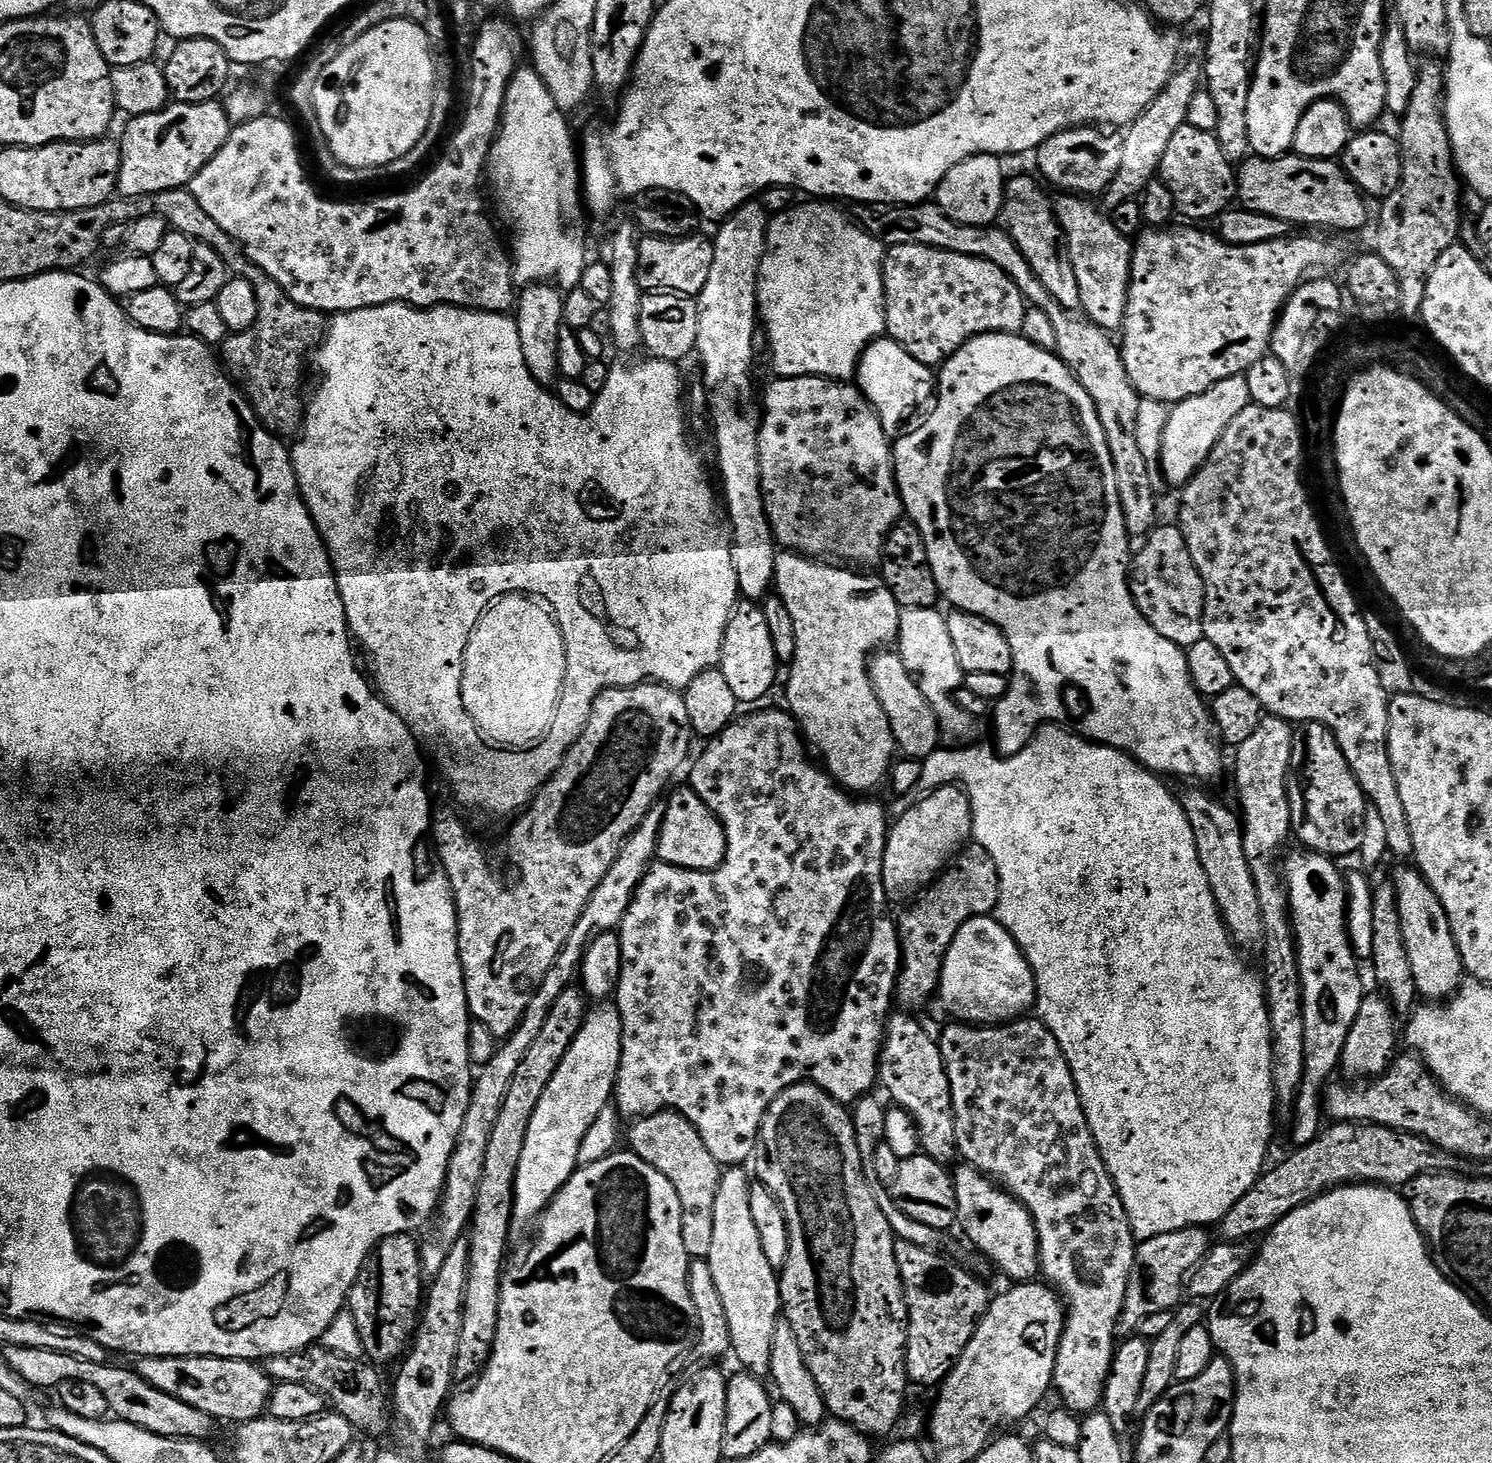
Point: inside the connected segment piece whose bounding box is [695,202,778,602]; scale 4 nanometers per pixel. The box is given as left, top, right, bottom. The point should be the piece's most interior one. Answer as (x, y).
(727, 314)

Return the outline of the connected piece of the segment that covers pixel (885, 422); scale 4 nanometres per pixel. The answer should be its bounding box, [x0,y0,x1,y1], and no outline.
[854,338,934,434]

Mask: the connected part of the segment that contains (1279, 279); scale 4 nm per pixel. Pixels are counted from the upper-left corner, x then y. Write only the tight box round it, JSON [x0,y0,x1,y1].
[1120,226,1336,406]

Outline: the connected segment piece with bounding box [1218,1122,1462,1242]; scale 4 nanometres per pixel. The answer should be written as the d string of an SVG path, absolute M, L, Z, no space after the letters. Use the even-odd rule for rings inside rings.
M1332 1122L1327 1125L1316 1137L1314 1142L1299 1145L1281 1164L1269 1167L1260 1173L1259 1178L1230 1206L1230 1210L1220 1220L1218 1231L1223 1239L1228 1242L1248 1242L1257 1236L1263 1237L1272 1231L1272 1227L1286 1214L1298 1210L1304 1204L1317 1200L1323 1192L1330 1192L1334 1188L1342 1188L1350 1184L1378 1184L1381 1186L1406 1186L1414 1178L1430 1176L1433 1174L1456 1174L1461 1171L1461 1157L1452 1152L1442 1150L1434 1142L1421 1136L1415 1136L1402 1130L1394 1130L1377 1124L1363 1122Z

